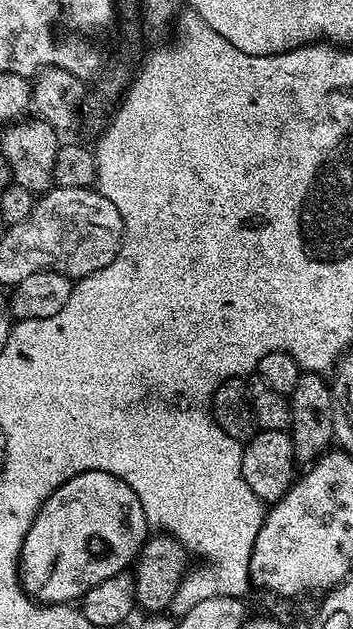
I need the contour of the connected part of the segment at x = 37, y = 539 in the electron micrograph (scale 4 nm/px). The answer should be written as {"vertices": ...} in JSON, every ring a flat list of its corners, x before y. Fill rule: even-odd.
{"vertices":[[79,472,74,478,70,478,62,486,58,486,58,490,54,490,54,494,50,494,50,498,46,498,46,502,42,502,42,510,38,510,38,514,26,534,26,542,22,542,20,586,29,598,45,606,79,601,80,597,87,594,91,588,98,586,98,582,106,582,106,578,114,578,114,574,125,571,140,555,140,550,144,547,144,541,149,539,149,536,150,525,146,514,142,510,142,502,138,502,138,494,134,494,134,490,130,490,130,486,126,486,126,482,114,478,114,474,109,472]]}

